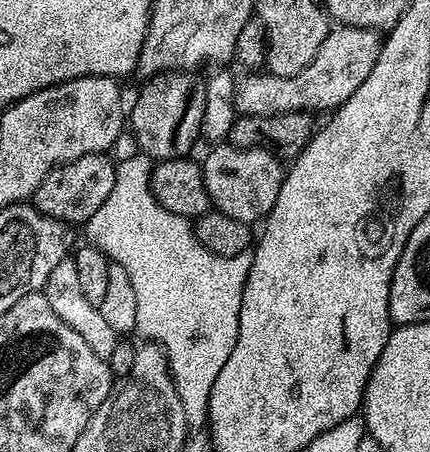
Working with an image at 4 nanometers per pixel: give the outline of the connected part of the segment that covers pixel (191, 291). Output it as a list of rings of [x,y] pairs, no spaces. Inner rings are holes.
[[[145,153],[133,154],[128,156],[123,163],[121,161],[117,164],[115,169],[115,185],[112,187],[112,193],[108,195],[108,201],[104,201],[104,205],[100,205],[100,209],[96,209],[96,213],[92,213],[92,217],[84,224],[84,231],[86,231],[87,237],[90,238],[87,240],[93,246],[100,248],[106,254],[107,259],[120,264],[128,273],[128,277],[132,277],[132,289],[136,289],[136,321],[138,322],[138,327],[142,329],[144,327],[154,327],[155,336],[153,335],[153,338],[157,340],[162,350],[165,351],[167,359],[170,360],[170,372],[174,374],[174,384],[178,387],[181,400],[184,401],[184,417],[186,418],[187,428],[202,429],[208,423],[212,385],[216,385],[216,376],[220,374],[220,369],[224,369],[224,361],[228,361],[228,357],[232,357],[232,345],[236,345],[238,326],[240,325],[240,309],[242,308],[242,290],[246,284],[246,278],[250,272],[250,266],[254,257],[249,250],[241,251],[241,253],[232,257],[213,255],[194,236],[194,223],[191,220],[185,219],[183,215],[172,213],[168,209],[161,207],[156,201],[156,197],[150,191],[150,172],[152,170],[150,156]]]

